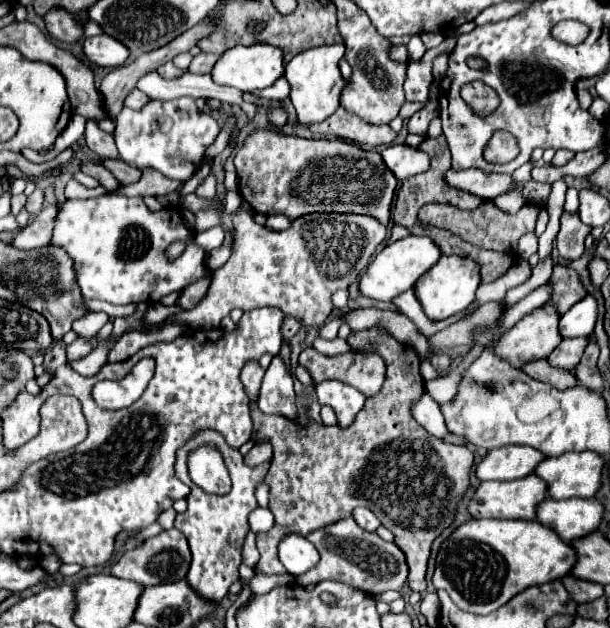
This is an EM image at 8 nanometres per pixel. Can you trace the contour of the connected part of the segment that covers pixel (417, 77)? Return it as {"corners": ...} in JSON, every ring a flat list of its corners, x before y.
{"corners":[[447,37,439,46,427,50,420,61,408,65,403,85,406,101,427,101,428,85,433,81,432,63,438,55,450,53,456,43,456,37]]}

